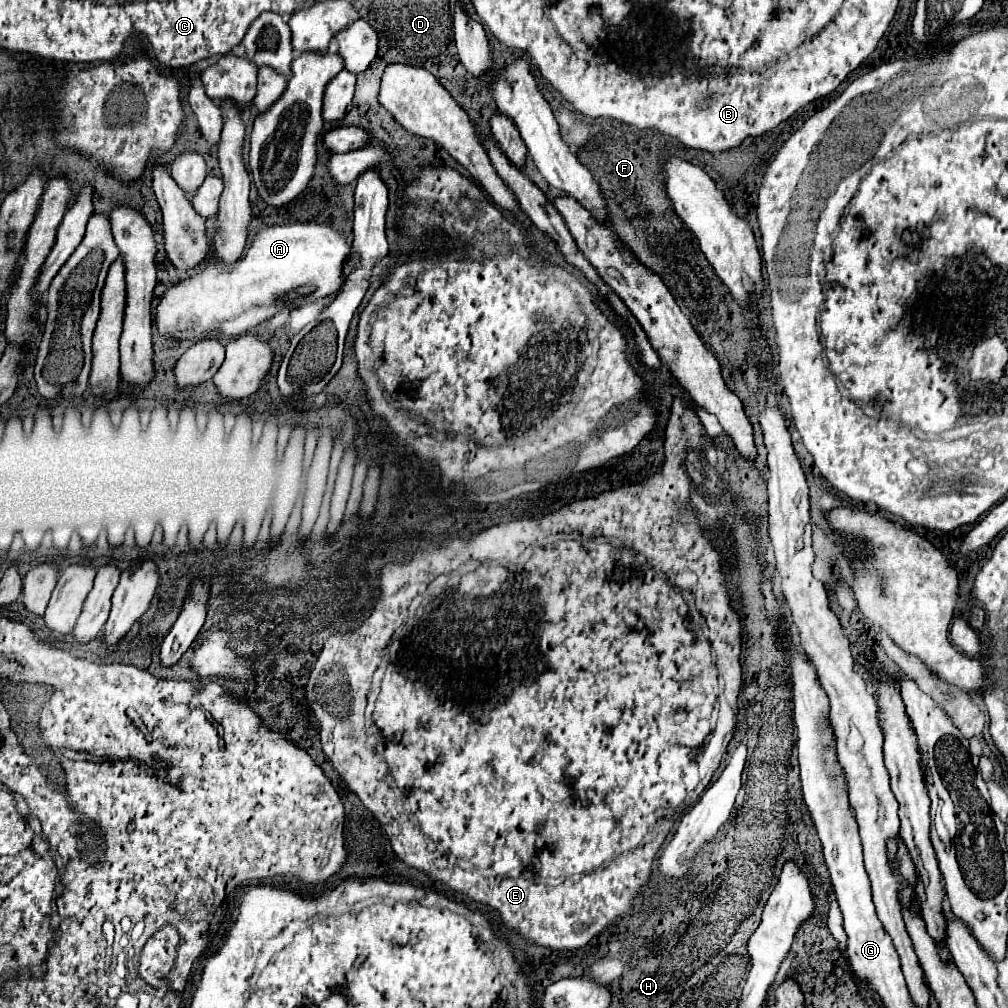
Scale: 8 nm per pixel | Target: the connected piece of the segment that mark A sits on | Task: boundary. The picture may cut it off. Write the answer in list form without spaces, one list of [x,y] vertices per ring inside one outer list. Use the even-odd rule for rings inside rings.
[[[326,223],[266,227],[258,231],[252,245],[232,267],[204,263],[198,275],[170,287],[155,310],[157,329],[166,337],[178,339],[196,335],[236,338],[276,315],[288,305],[288,297],[290,305],[296,307],[336,293],[344,283],[344,265],[352,253],[352,243],[346,241],[344,233]]]

